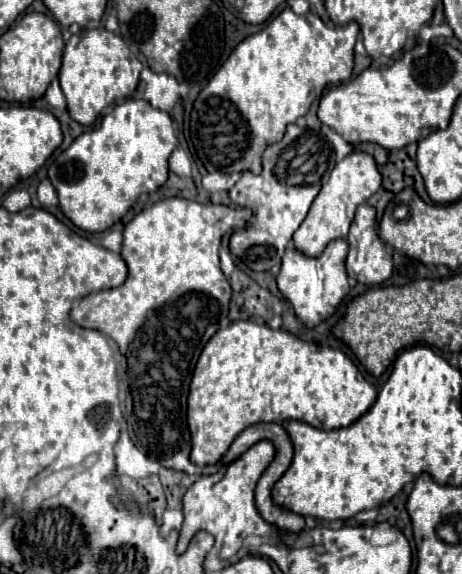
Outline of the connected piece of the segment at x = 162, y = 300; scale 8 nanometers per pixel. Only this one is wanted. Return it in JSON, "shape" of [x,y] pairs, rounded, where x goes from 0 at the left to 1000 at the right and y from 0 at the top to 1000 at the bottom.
{"shape":[[[392,343],[353,347],[323,364],[310,364],[266,399],[262,448],[279,465],[275,490],[262,500],[180,517],[154,538],[154,552],[167,566],[210,573],[253,594],[262,618],[271,622],[271,650],[288,688],[292,730],[301,740],[297,765],[305,765],[323,796],[335,789],[353,814],[400,821],[405,828],[457,828],[509,803],[513,793],[530,789],[543,775],[571,765],[587,768],[600,793],[556,841],[552,878],[578,911],[610,925],[645,929],[660,922],[656,899],[597,880],[587,864],[591,845],[634,800],[630,765],[608,740],[556,737],[535,744],[517,758],[522,765],[500,772],[496,786],[468,810],[431,814],[409,803],[405,685],[418,639],[444,598],[478,570],[478,552],[491,545],[502,516],[496,490],[474,465],[478,413],[489,402],[528,397],[543,375],[530,361],[422,354]]]}

